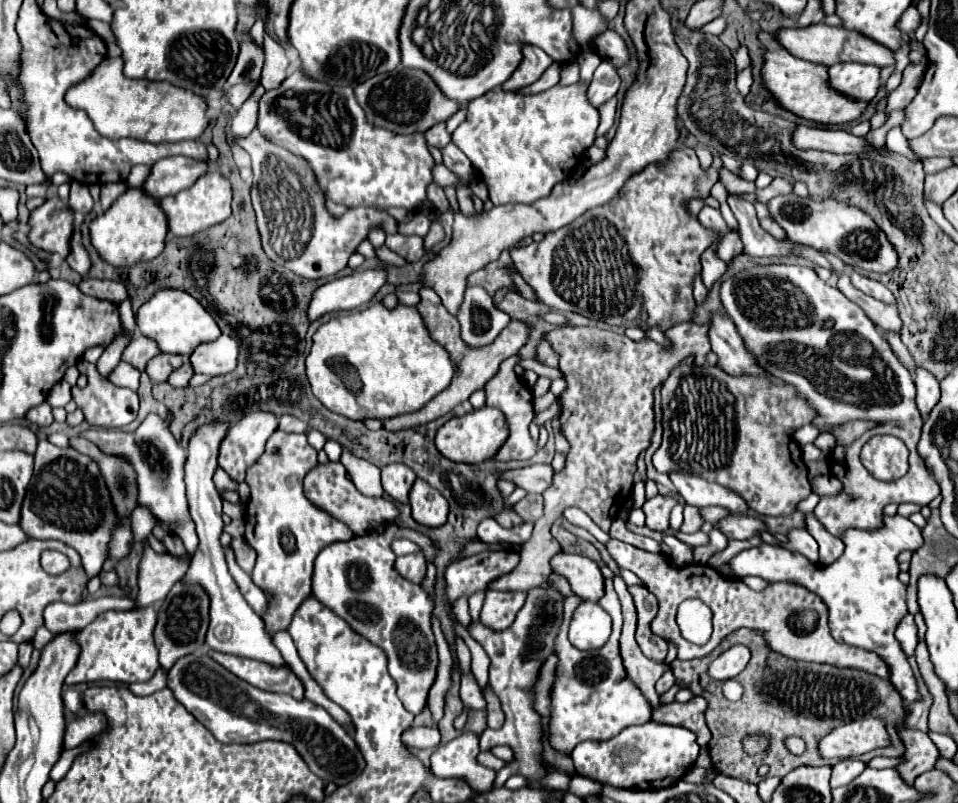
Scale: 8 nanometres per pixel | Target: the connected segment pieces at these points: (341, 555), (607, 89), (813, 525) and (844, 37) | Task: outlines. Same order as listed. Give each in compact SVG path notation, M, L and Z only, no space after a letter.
M388 522L364 538L354 536L346 542L332 542L314 562L312 594L338 614L356 634L362 634L386 652L388 672L398 686L398 698L404 708L416 716L426 708L428 690L436 680L438 652L430 628L434 602L418 584L402 578L394 570L396 556L390 550L394 538L409 538L424 548L434 548L430 538L400 528L396 522Z
M602 60L600 66L596 68L594 78L590 82L590 88L588 88L588 100L590 100L590 104L598 108L600 104L604 104L612 96L616 96L618 86L620 86L620 76L618 76L616 68L610 62Z
M806 514L806 530L812 534L812 538L820 546L820 564L822 566L832 564L844 552L844 542L840 538L836 538L834 534L828 534L828 530L824 530L824 526L820 526L820 522L818 522L818 518L814 518L814 514Z
M824 19L818 24L808 26L808 28L784 28L778 32L778 40L786 50L792 50L794 56L832 66L838 62L862 62L862 64L876 64L876 66L894 66L894 52L888 50L886 46L880 46L880 42L872 42L859 32L844 30L843 26L832 26L826 24Z

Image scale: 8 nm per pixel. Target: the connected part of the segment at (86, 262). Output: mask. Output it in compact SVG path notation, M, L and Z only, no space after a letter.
M80 230L74 232L70 248L72 248L72 250L70 250L70 256L66 258L66 262L70 264L70 268L72 268L74 272L78 272L82 278L86 278L86 276L88 276L88 270L90 270L90 266L92 266L92 262L90 262L90 256L88 256L84 244L82 244Z

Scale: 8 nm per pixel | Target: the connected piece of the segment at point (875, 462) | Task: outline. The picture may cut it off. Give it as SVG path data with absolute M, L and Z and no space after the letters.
M894 436L870 438L860 452L860 460L880 480L896 480L908 472L908 448Z

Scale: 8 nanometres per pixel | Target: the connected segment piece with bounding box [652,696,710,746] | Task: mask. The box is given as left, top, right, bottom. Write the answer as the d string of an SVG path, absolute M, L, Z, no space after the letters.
M696 696L688 704L672 702L672 704L654 708L652 720L660 722L660 724L674 724L674 726L688 728L698 736L698 744L706 746L710 742L710 730L704 720L706 708L708 708L708 702L702 696Z

